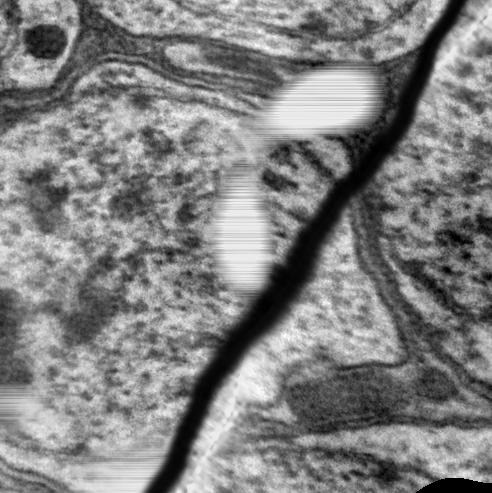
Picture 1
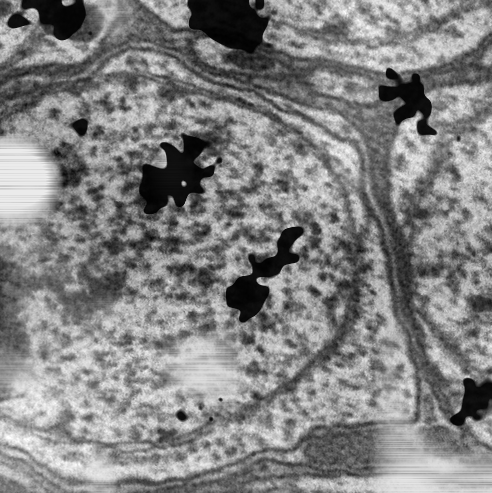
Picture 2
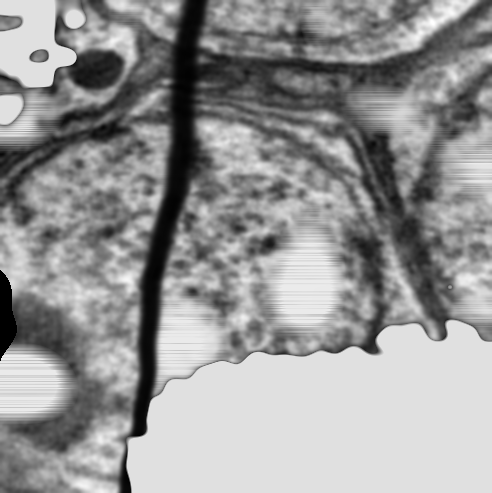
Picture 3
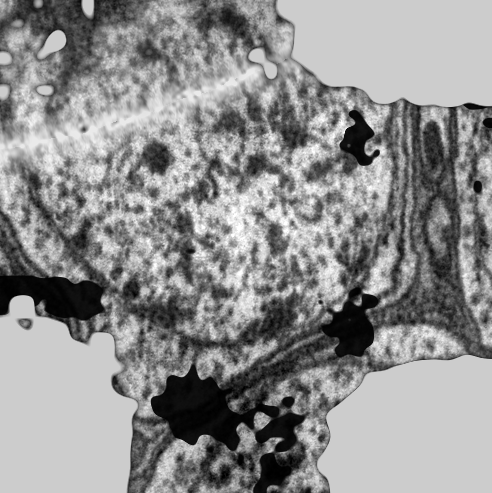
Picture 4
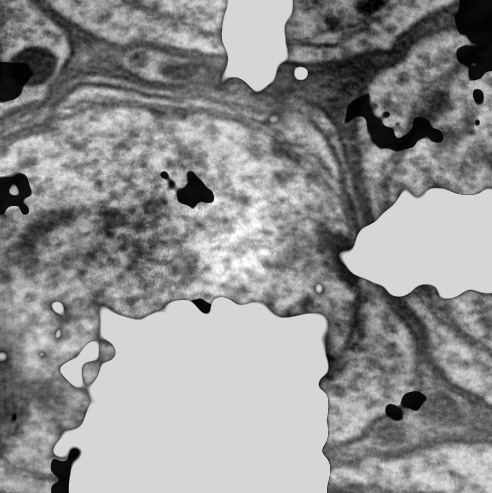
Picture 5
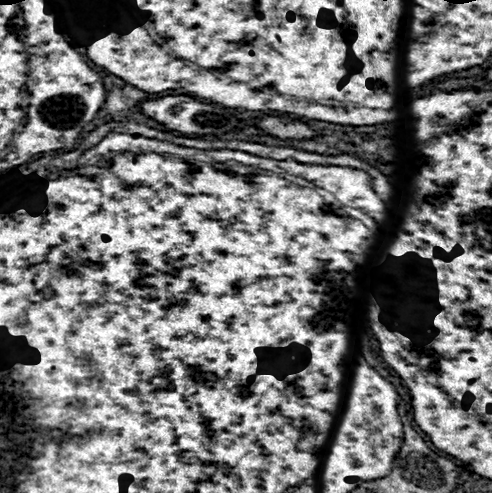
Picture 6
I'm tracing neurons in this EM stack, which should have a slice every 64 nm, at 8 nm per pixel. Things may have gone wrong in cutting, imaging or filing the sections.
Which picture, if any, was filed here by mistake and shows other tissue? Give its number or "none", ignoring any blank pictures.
none

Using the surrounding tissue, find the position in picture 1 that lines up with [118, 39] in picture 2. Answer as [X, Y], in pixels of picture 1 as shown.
[84, 53]

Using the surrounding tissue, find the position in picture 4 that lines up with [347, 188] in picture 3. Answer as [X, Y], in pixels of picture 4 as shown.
[336, 297]

